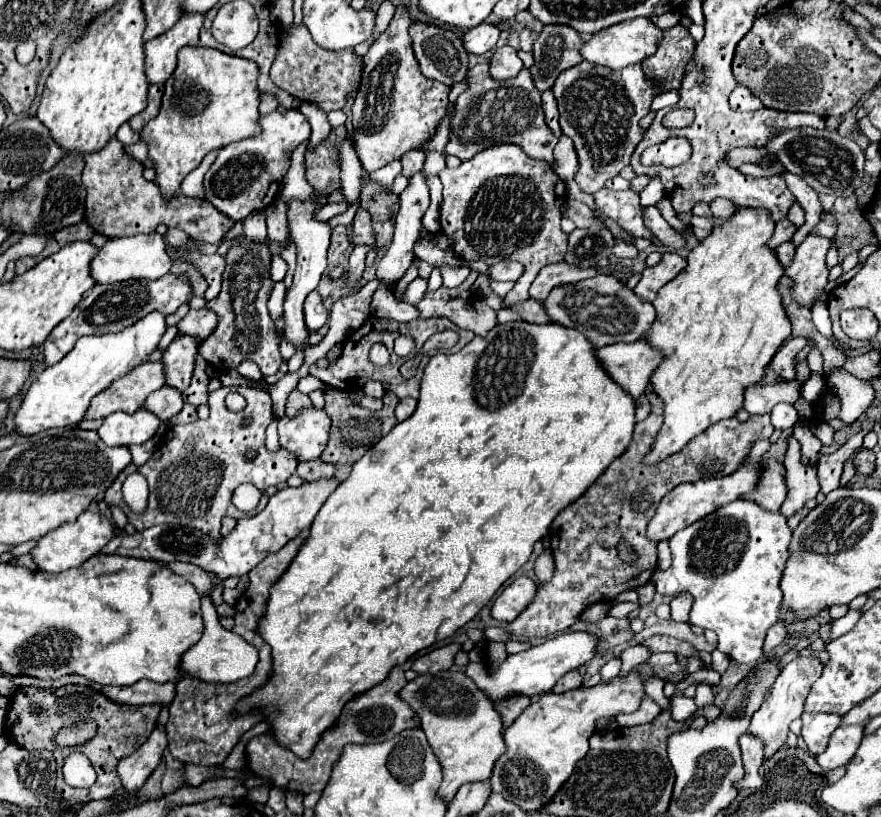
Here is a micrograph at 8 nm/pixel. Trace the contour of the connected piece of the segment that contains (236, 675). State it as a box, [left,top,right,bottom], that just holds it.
[181,596,257,682]

